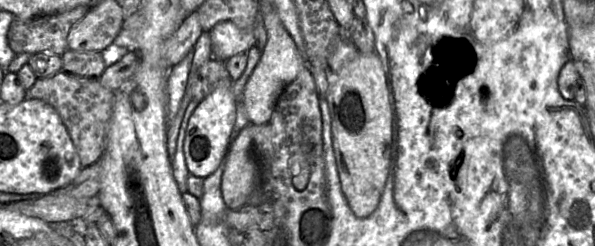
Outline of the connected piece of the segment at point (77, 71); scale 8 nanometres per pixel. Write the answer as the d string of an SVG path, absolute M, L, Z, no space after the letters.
M67 49L62 58L62 71L79 81L98 80L106 65L101 52Z

